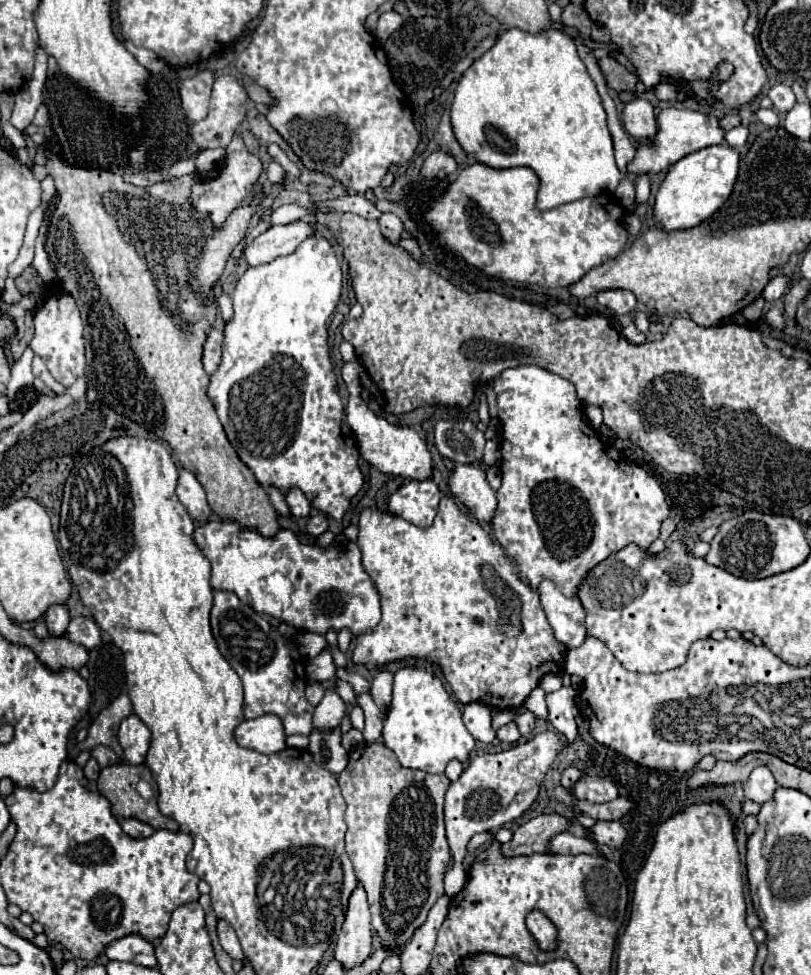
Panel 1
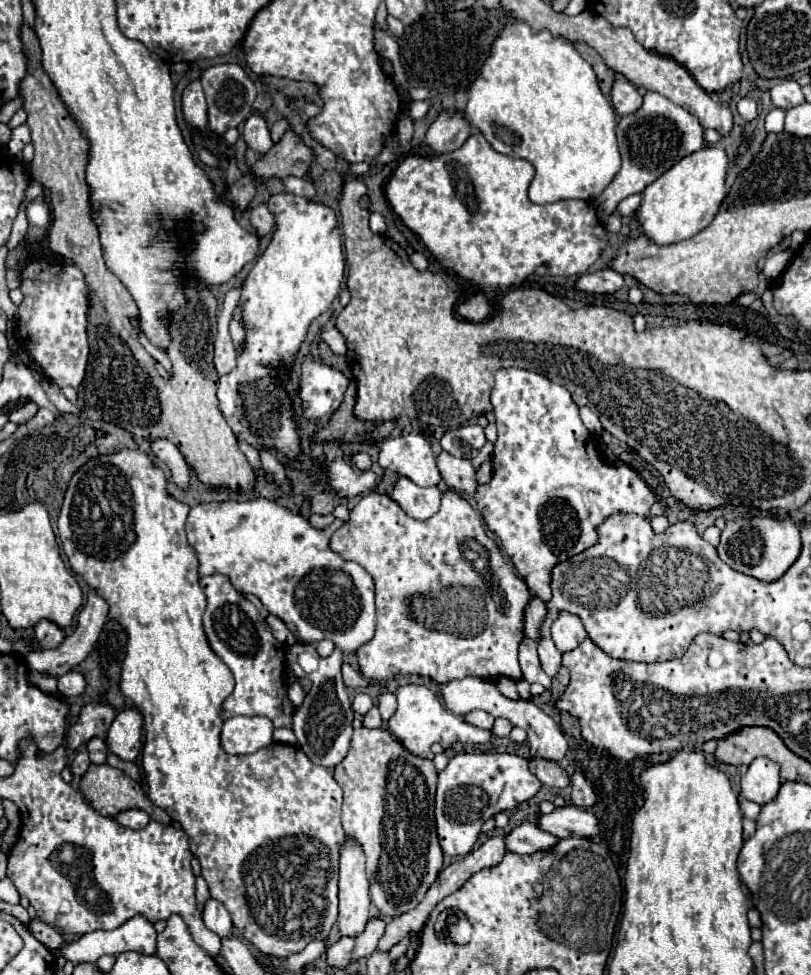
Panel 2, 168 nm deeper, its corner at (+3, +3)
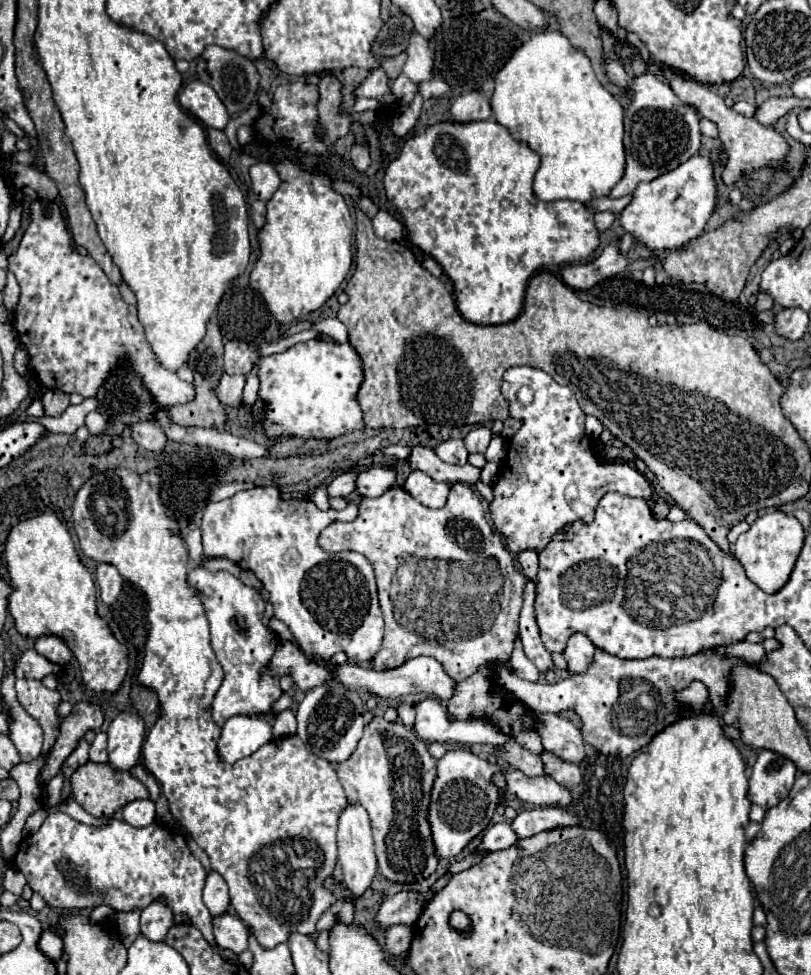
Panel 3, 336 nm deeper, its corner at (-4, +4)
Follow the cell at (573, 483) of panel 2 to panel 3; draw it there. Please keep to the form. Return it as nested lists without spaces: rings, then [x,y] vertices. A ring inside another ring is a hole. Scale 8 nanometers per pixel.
[[[512,366],[504,372],[502,378],[502,394],[510,402],[510,416],[522,420],[522,428],[508,440],[508,456],[506,464],[500,470],[498,482],[492,486],[494,500],[490,502],[490,514],[494,526],[504,536],[504,542],[510,552],[534,550],[540,554],[548,542],[558,536],[566,526],[582,520],[584,524],[592,524],[594,510],[598,502],[608,492],[620,492],[632,498],[652,498],[652,486],[648,480],[630,464],[602,464],[590,450],[590,440],[586,436],[584,418],[586,414],[576,402],[576,396],[570,388],[560,386],[552,380],[544,370],[530,366]]]

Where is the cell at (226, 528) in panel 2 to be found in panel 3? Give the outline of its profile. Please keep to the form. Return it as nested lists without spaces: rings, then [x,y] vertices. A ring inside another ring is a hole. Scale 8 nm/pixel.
[[[276,486],[240,490],[232,498],[206,504],[202,516],[202,544],[204,558],[228,558],[240,568],[256,574],[256,578],[270,592],[270,602],[274,606],[274,616],[282,620],[298,640],[306,654],[318,654],[330,658],[334,652],[346,652],[356,664],[370,662],[380,650],[384,635],[382,610],[378,606],[378,592],[374,582],[372,564],[356,552],[326,552],[318,544],[320,532],[336,520],[356,520],[358,506],[350,502],[344,510],[318,510],[310,500],[284,500]]]

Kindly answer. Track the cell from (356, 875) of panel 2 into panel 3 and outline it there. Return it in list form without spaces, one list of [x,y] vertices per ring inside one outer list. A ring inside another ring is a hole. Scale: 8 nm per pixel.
[[[346,806],[346,810],[340,816],[338,822],[338,862],[342,866],[344,874],[344,884],[352,892],[356,900],[360,900],[366,890],[372,884],[372,878],[376,874],[376,856],[374,856],[374,840],[372,840],[372,830],[370,830],[370,820],[364,808],[360,806]]]

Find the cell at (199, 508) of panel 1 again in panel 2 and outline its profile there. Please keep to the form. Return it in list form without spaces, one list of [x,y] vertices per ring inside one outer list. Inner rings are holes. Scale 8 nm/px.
[[[155,439],[151,441],[151,451],[157,459],[161,459],[173,473],[173,481],[187,489],[189,487],[189,467],[185,463],[185,457],[181,455],[181,451],[167,439]]]

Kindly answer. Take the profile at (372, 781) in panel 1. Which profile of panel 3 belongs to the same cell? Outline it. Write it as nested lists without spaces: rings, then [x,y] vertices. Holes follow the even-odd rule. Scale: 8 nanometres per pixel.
[[[374,716],[364,728],[356,752],[338,766],[338,778],[348,802],[360,804],[370,816],[378,870],[388,882],[422,882],[436,872],[438,854],[428,822],[436,758],[430,756],[428,744],[420,740],[412,728]]]

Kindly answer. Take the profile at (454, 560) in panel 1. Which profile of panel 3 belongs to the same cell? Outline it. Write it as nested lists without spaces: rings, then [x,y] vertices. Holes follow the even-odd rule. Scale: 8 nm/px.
[[[454,484],[446,506],[438,510],[422,506],[402,488],[390,488],[380,498],[362,498],[358,518],[354,522],[330,524],[318,542],[326,552],[352,550],[364,554],[376,572],[386,628],[382,648],[372,660],[374,670],[392,670],[412,658],[430,656],[460,682],[482,666],[510,662],[514,642],[518,640],[518,618],[526,578],[514,568],[512,554],[486,522],[482,498],[472,486]],[[408,558],[426,562],[444,560],[460,564],[462,568],[450,570],[450,576],[442,576],[450,580],[448,586],[412,586],[412,594],[406,592],[402,598],[396,588],[404,586],[392,586],[392,580]]]

